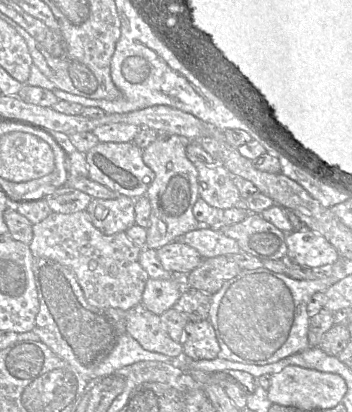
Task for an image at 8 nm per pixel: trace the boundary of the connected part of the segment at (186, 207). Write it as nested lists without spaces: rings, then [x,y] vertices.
[[[158,133],[157,138],[143,149],[143,161],[154,172],[154,180],[146,193],[151,205],[146,240],[146,247],[150,249],[157,250],[199,228],[193,215],[194,204],[200,197],[198,171],[186,156],[186,142],[174,134]]]

